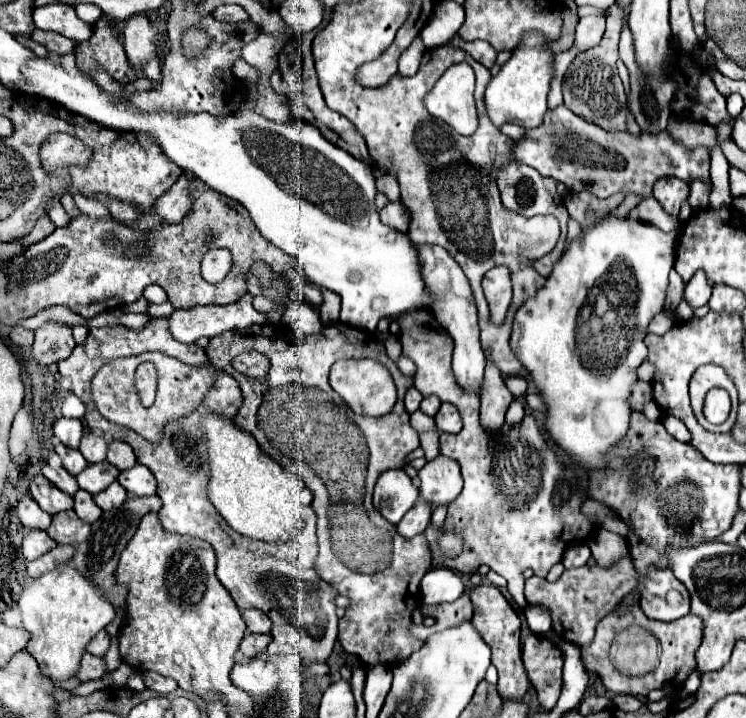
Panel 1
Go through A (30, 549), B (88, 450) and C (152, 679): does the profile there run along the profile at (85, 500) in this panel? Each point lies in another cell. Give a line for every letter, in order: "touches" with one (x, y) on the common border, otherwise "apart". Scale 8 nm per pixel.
A: apart
B: apart
C: apart

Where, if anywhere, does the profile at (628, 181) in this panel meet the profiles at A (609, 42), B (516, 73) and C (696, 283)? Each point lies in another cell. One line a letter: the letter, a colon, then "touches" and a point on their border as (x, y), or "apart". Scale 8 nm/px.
A: touches (590, 122)
B: touches (540, 124)
C: apart

